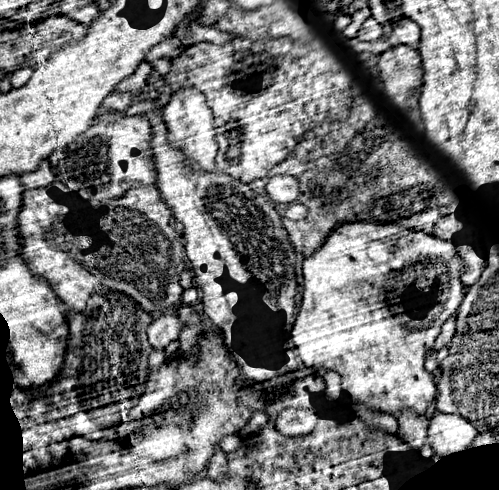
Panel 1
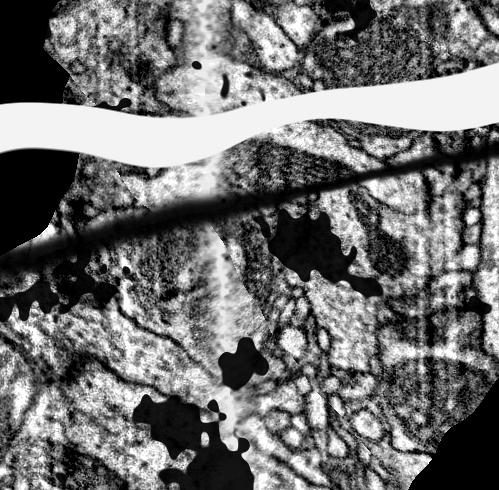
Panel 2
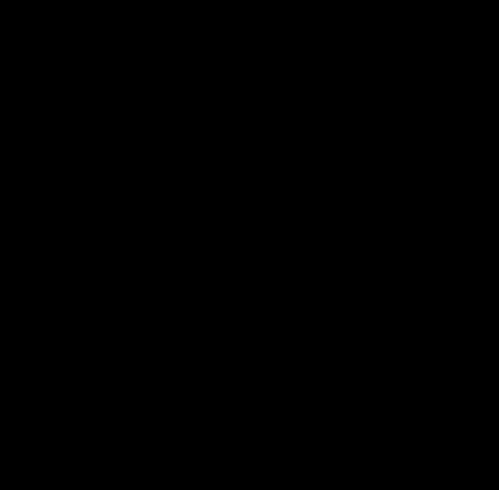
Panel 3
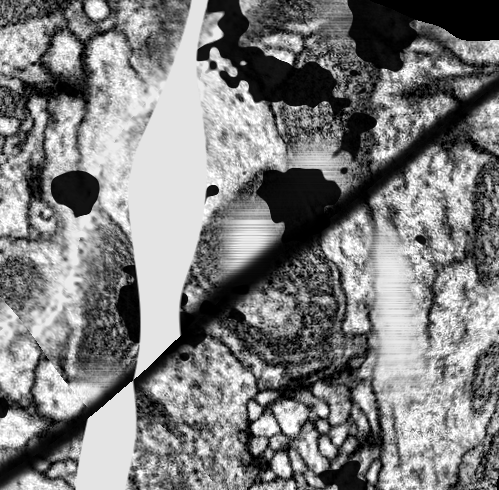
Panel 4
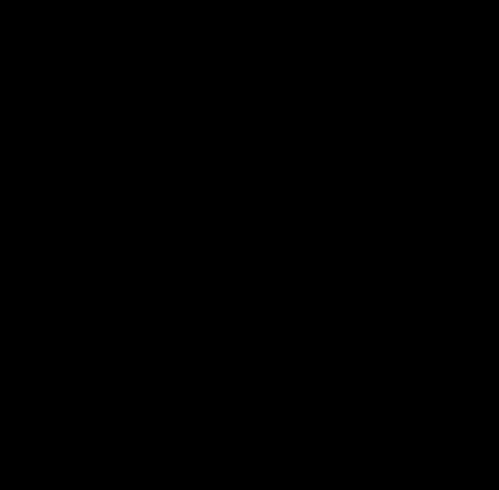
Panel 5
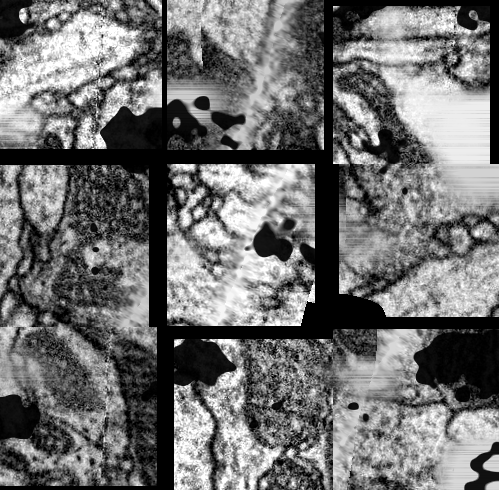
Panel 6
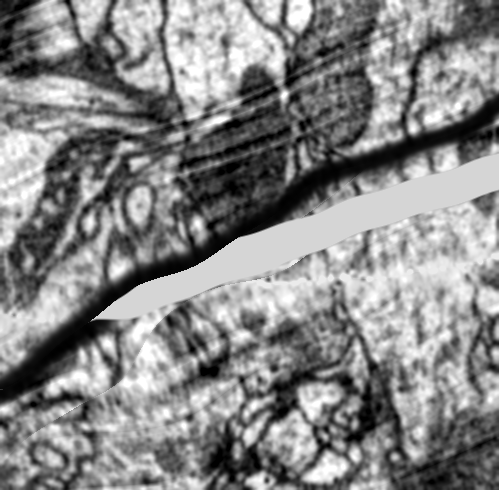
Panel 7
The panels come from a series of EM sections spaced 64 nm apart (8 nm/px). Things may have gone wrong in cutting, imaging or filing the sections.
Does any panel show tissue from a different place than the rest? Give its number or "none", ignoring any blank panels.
none

